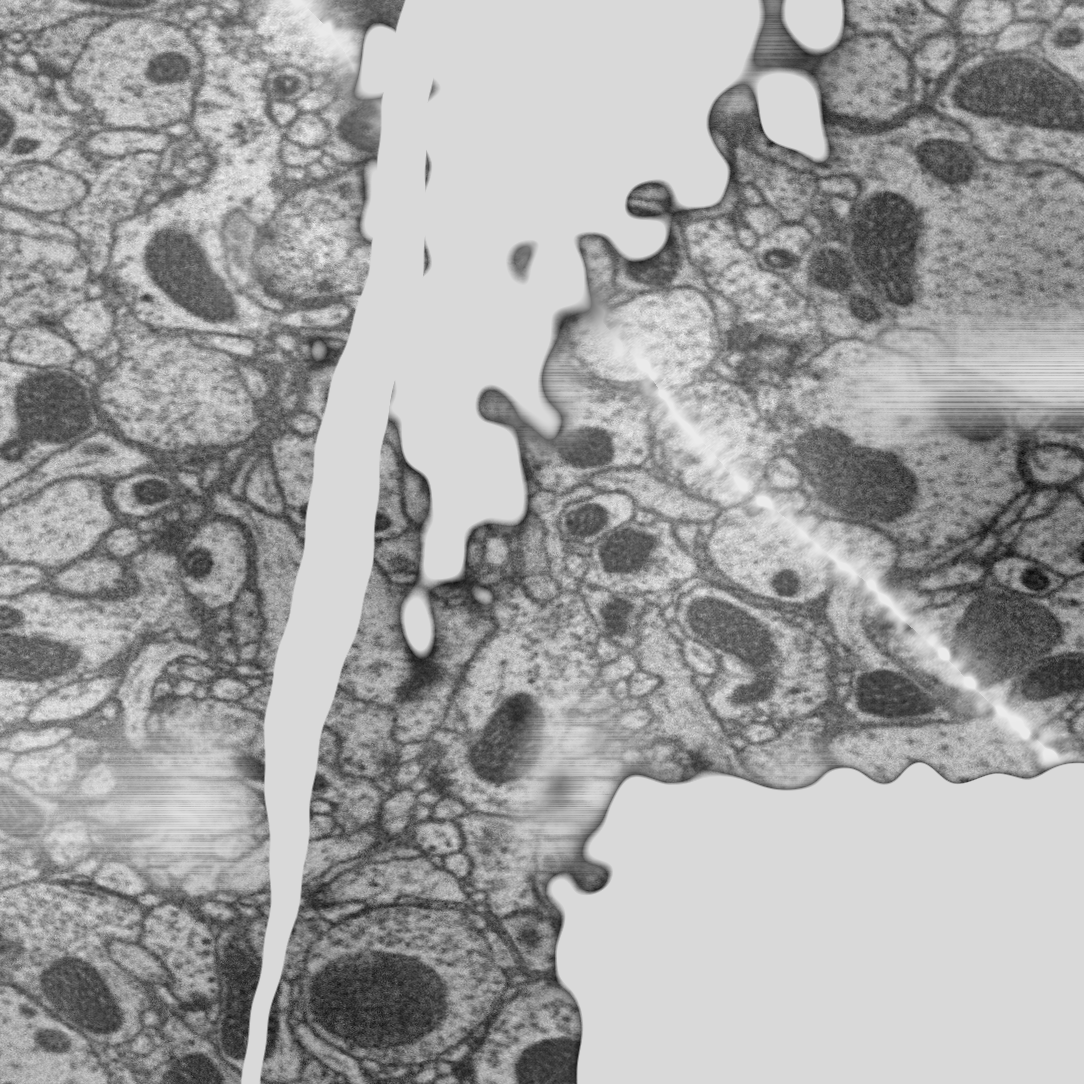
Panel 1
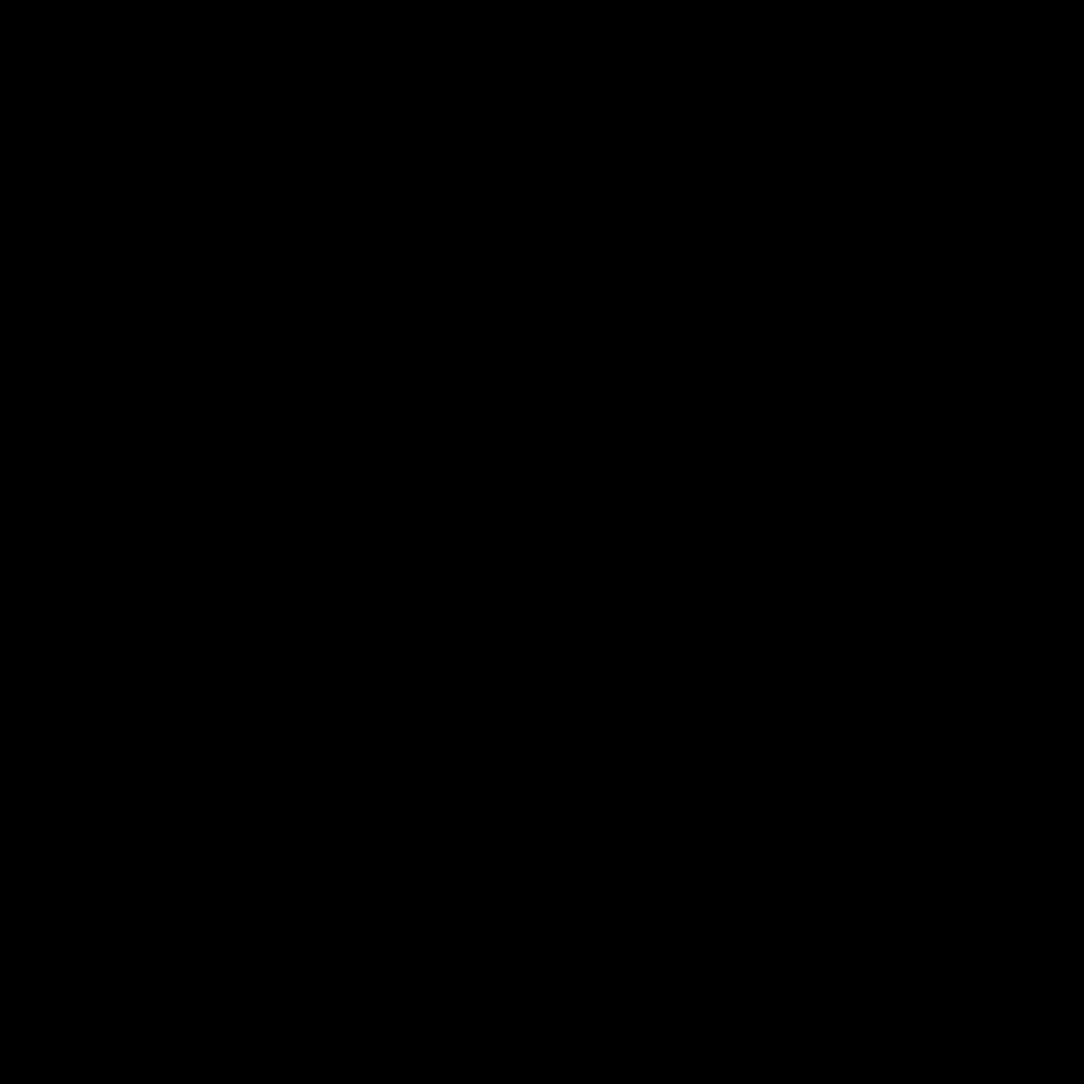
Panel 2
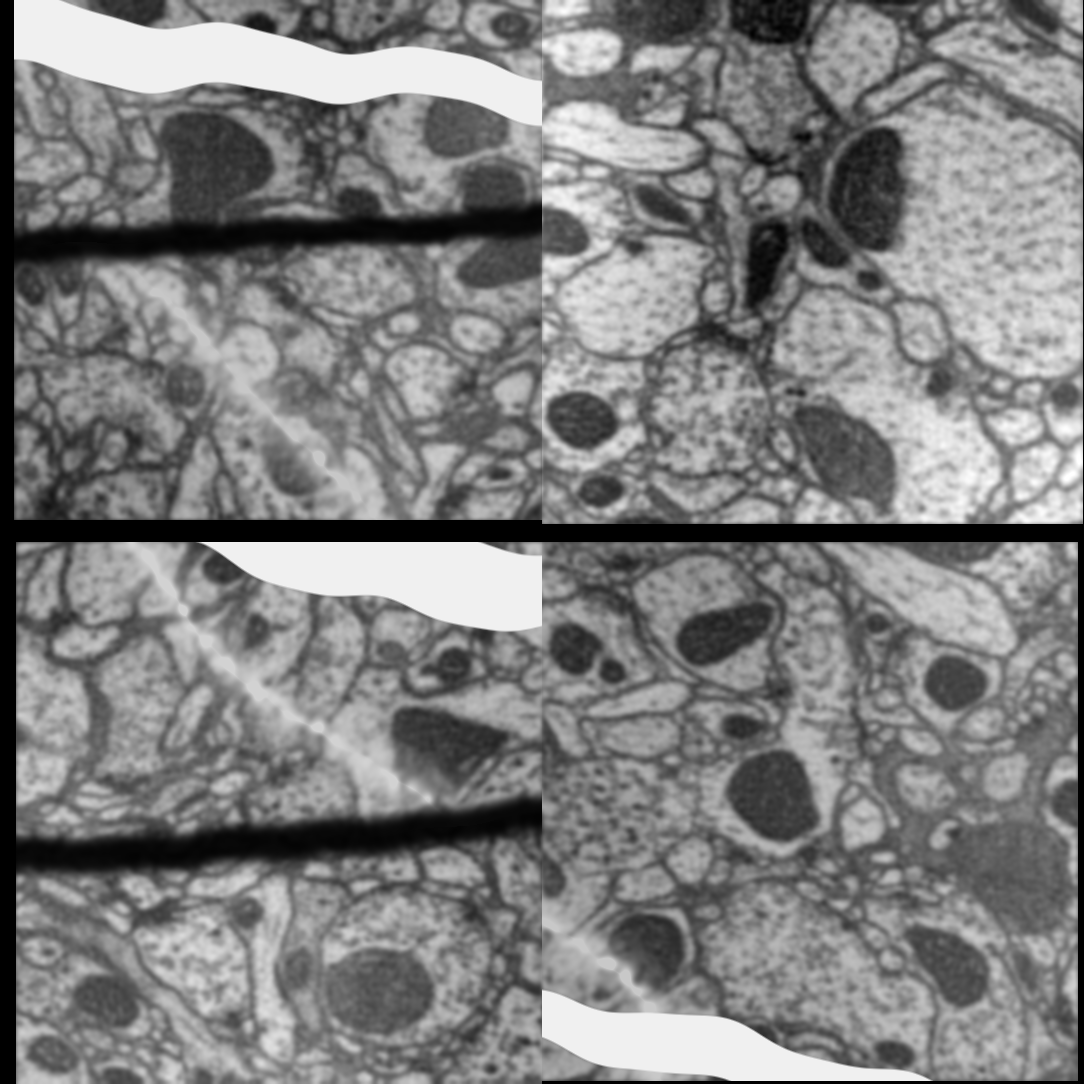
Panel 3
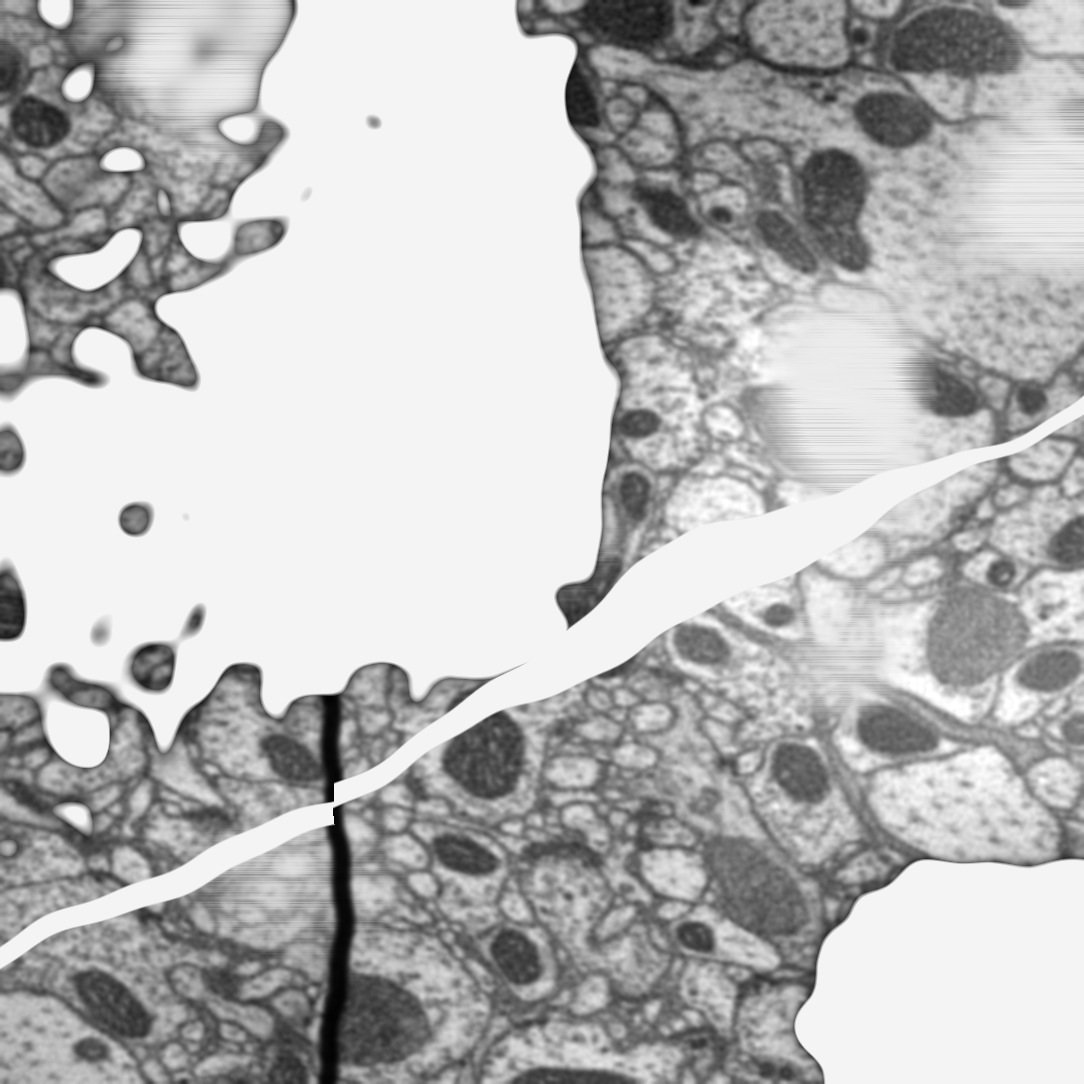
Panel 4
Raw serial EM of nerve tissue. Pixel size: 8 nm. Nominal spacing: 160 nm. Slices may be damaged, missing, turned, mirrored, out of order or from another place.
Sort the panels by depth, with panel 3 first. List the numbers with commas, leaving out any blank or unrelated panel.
3, 1, 4

